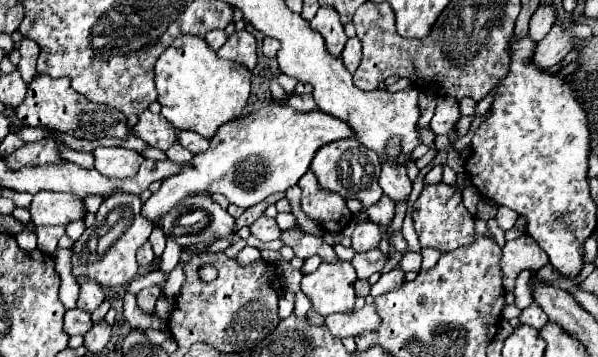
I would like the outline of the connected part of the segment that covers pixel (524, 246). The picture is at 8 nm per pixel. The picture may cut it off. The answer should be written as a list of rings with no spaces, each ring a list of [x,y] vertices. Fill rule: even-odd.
[[[522,234],[516,240],[510,240],[504,244],[504,256],[502,256],[502,270],[504,270],[504,288],[510,292],[516,284],[518,270],[540,270],[550,260],[544,254],[544,250],[532,240],[532,236]]]

